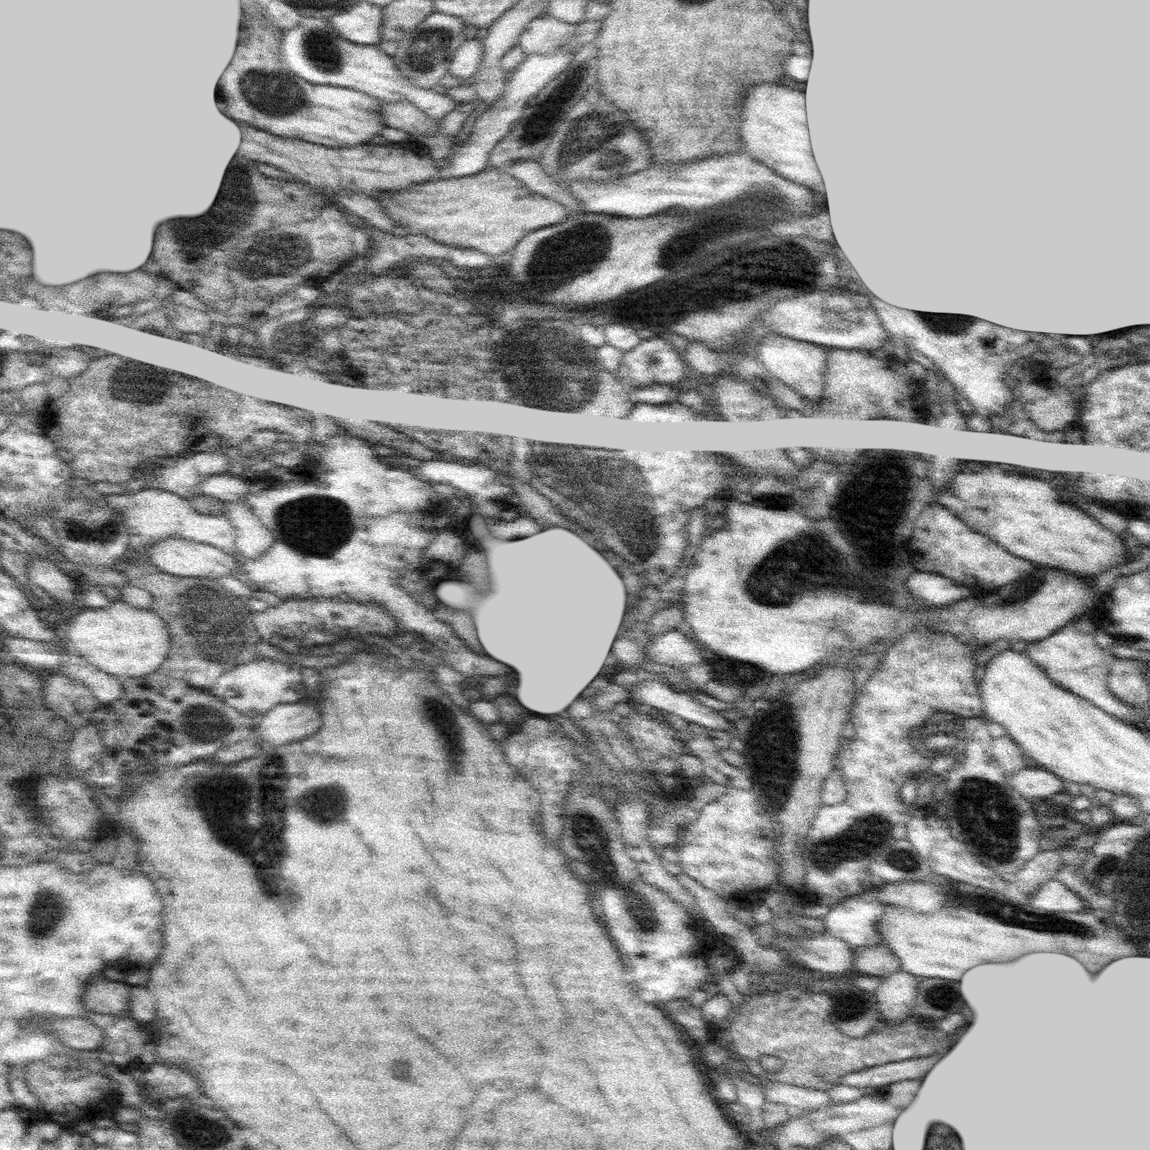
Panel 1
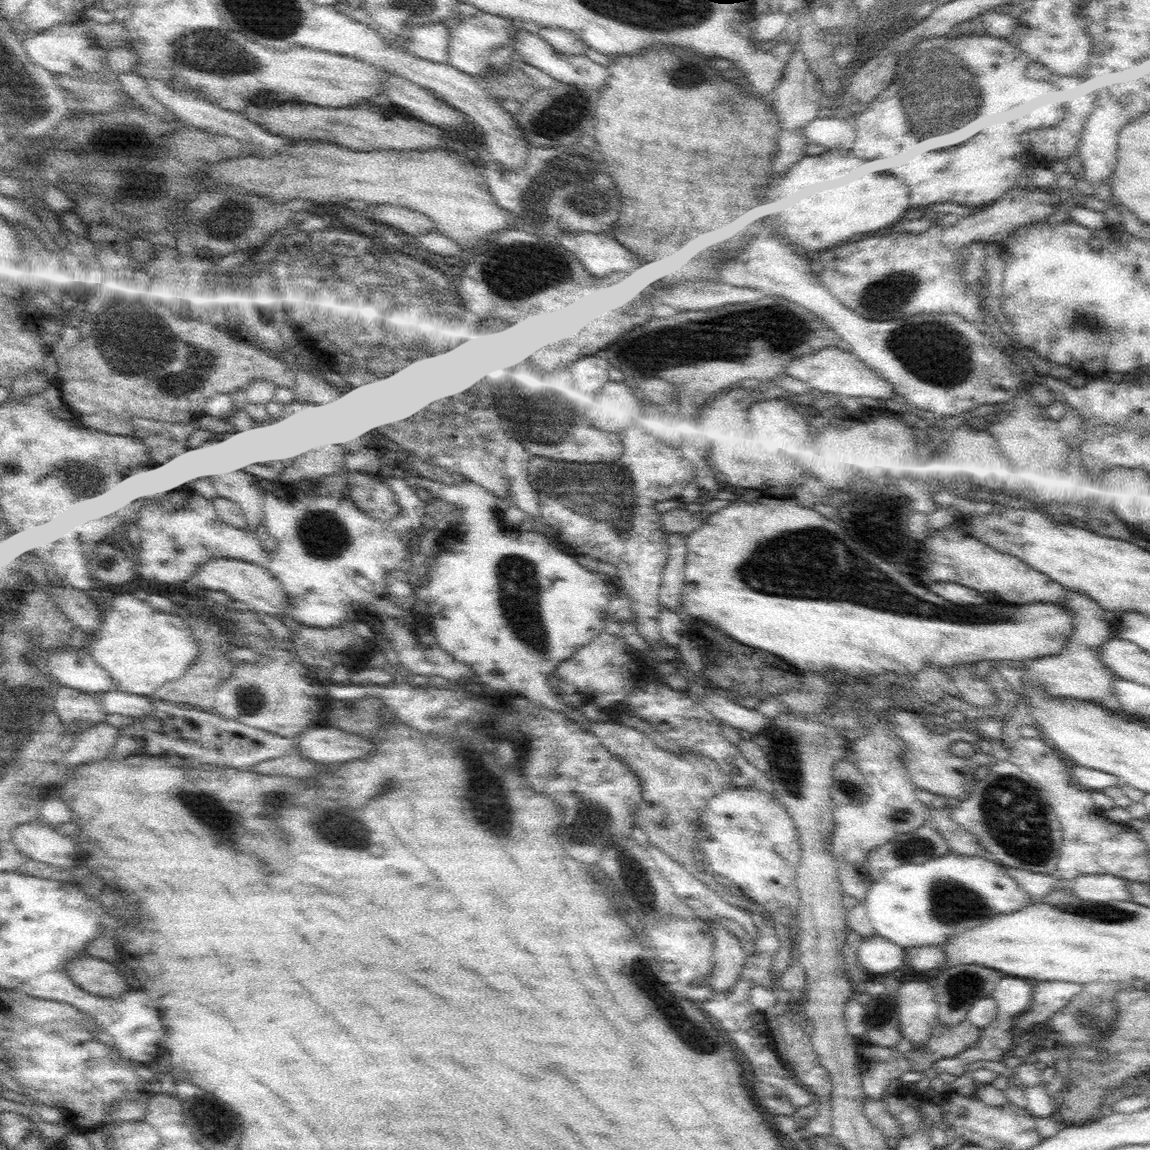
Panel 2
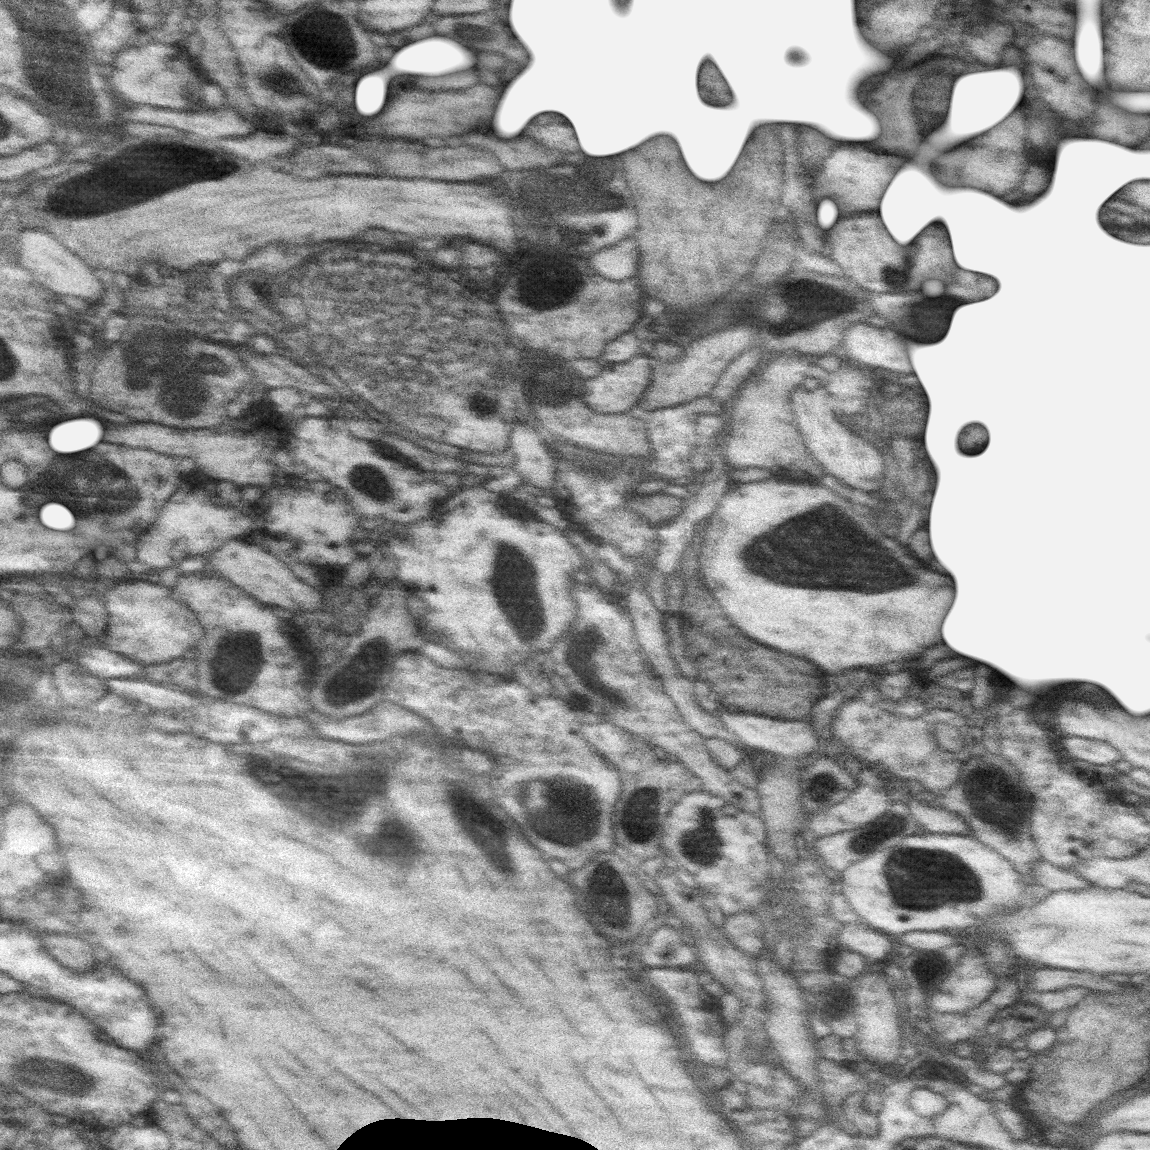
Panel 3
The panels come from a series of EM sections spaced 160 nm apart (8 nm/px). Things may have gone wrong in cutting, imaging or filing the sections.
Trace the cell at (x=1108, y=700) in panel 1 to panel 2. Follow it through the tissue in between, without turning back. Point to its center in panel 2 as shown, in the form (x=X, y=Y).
(x=1078, y=673)

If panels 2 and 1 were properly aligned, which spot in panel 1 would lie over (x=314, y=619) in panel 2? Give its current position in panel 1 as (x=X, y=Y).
(x=304, y=598)

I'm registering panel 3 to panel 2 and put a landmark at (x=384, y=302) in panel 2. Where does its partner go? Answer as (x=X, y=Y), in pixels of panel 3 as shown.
(x=423, y=324)

